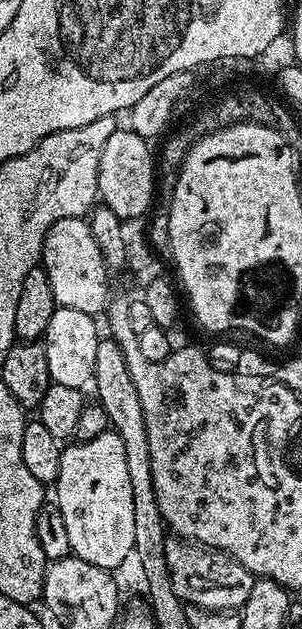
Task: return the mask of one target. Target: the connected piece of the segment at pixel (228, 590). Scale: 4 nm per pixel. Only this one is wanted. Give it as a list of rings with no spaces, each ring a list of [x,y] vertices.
[[[181,538],[166,541],[166,565],[172,578],[172,590],[186,604],[195,604],[197,608],[211,608],[217,612],[241,609],[248,601],[255,577],[249,570],[240,566],[226,552],[214,548],[204,548],[201,544],[187,542]]]

